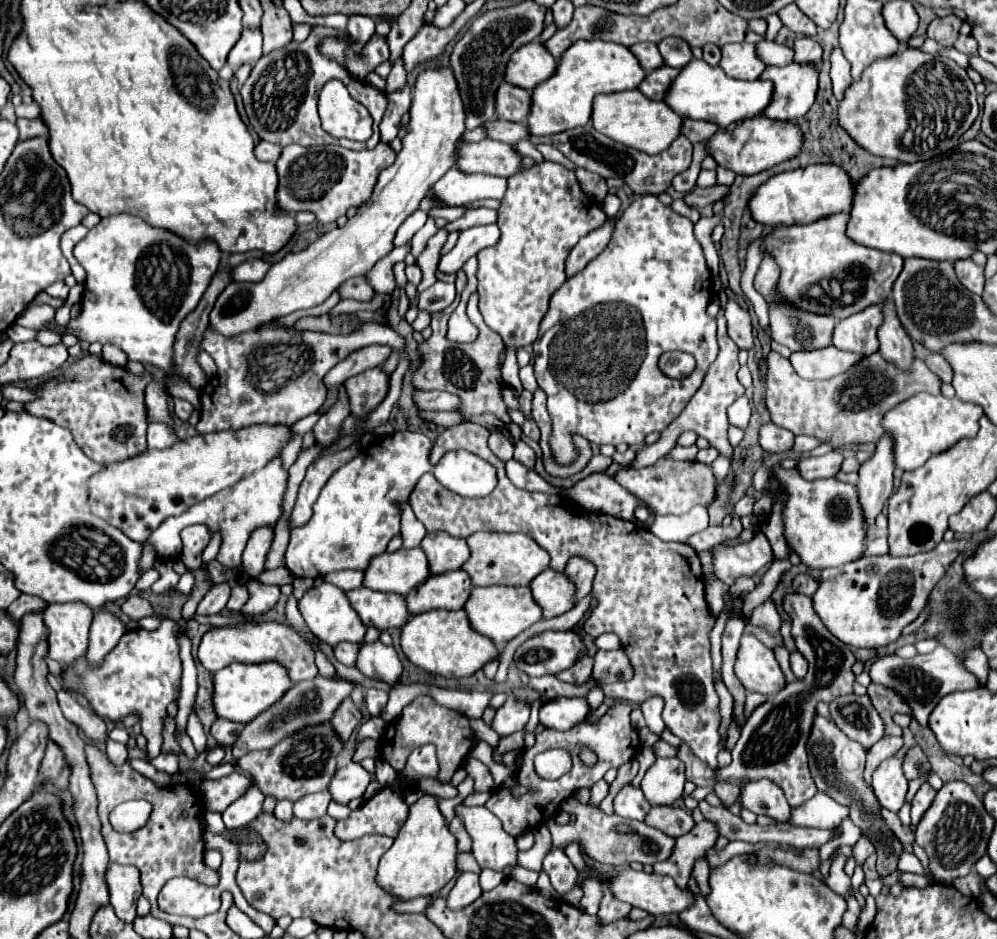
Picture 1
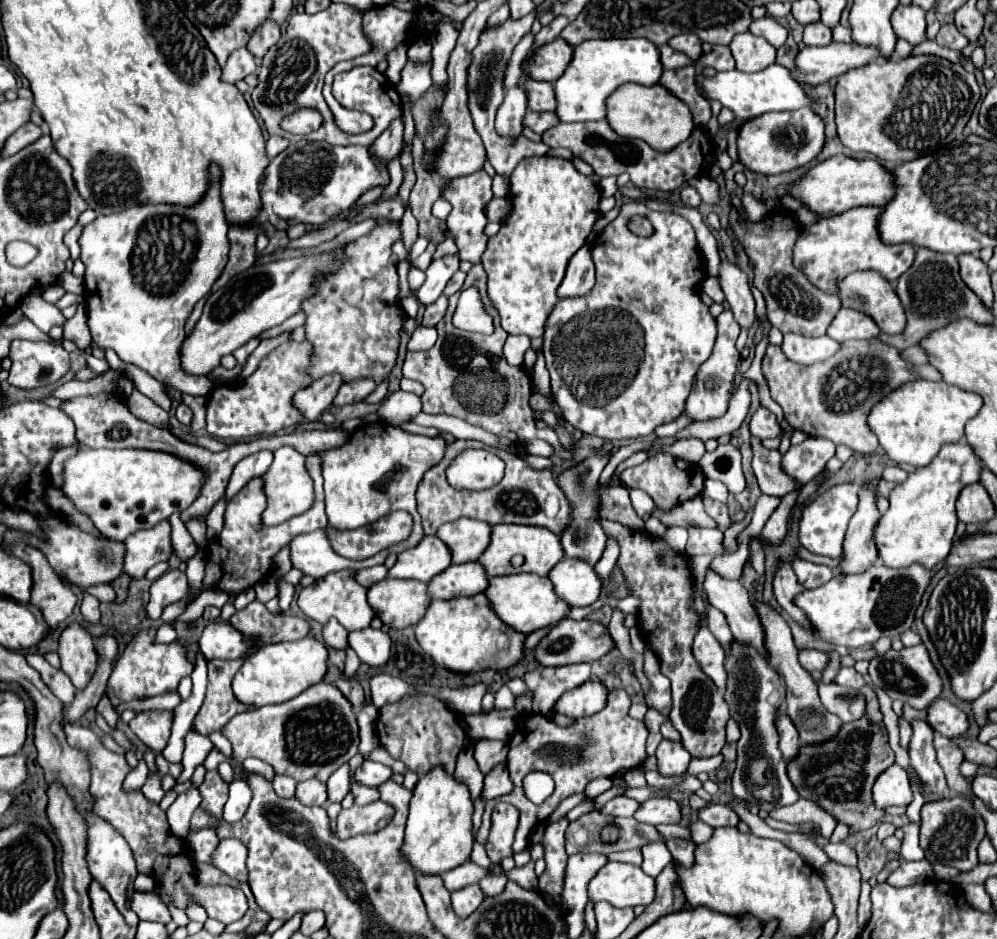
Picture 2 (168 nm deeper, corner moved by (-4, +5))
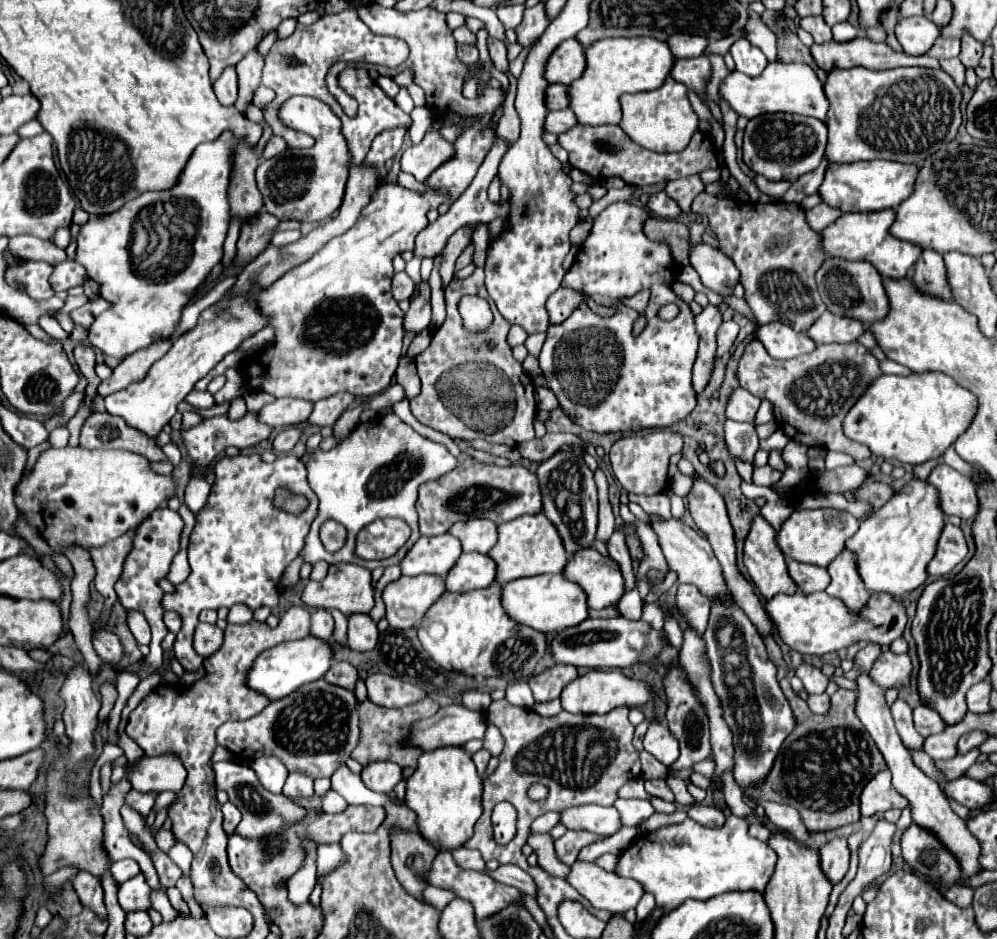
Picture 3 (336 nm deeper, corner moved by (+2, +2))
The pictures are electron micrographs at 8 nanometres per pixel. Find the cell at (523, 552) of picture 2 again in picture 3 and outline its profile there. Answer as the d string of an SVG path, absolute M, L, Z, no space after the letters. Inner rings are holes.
M543 512L533 516L525 514L511 522L499 524L499 540L495 548L489 552L489 556L497 562L497 582L501 584L537 574L559 574L567 564L563 540L553 522L549 522Z

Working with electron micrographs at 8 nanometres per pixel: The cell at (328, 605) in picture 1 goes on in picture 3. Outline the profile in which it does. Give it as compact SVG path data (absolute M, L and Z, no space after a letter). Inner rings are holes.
M341 562L341 564L333 564L327 572L327 576L321 582L309 582L303 590L303 602L307 606L315 606L315 608L337 608L341 610L345 616L355 614L355 612L363 612L369 614L369 610L373 608L373 586L371 586L371 570L357 566L357 564L349 564L349 562Z

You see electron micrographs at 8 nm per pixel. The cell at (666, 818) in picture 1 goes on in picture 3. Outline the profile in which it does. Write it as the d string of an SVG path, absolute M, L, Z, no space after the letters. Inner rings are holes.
M617 798L613 806L619 810L623 826L639 826L643 820L647 820L651 814L655 814L649 800L623 800L623 798Z

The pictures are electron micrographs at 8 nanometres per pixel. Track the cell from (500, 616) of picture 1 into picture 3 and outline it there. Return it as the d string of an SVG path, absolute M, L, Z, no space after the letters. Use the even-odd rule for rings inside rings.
M561 574L531 576L525 580L513 580L509 584L503 584L503 608L519 624L531 624L531 628L537 628L539 632L545 634L581 624L589 616L585 592L581 590L579 584L567 580Z

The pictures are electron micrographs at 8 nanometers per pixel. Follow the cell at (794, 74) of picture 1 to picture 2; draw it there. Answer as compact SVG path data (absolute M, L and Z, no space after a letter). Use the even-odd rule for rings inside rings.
M855 43L805 47L795 57L793 77L803 87L817 87L821 83L827 83L831 77L869 63L871 59L875 59L875 49L859 49Z

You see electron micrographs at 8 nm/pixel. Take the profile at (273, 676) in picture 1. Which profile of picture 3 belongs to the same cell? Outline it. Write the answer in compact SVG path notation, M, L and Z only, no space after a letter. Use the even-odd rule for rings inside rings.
M307 636L301 640L291 640L291 642L283 642L271 650L265 650L253 664L253 670L249 672L249 686L265 692L265 696L269 696L271 700L283 698L291 692L295 692L301 684L319 680L325 676L325 672L331 666L331 660L335 656L333 648L329 646L331 642L325 642L321 638L315 636Z

